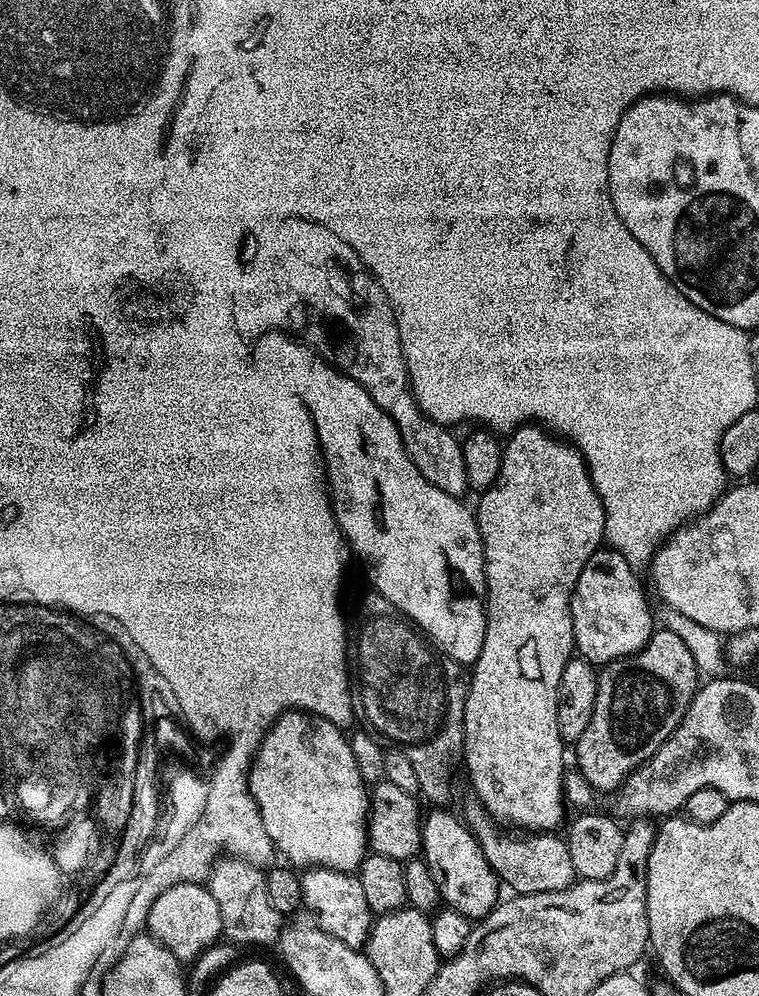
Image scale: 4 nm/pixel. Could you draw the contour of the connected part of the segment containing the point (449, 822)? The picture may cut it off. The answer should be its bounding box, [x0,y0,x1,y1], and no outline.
[420,810,502,922]

